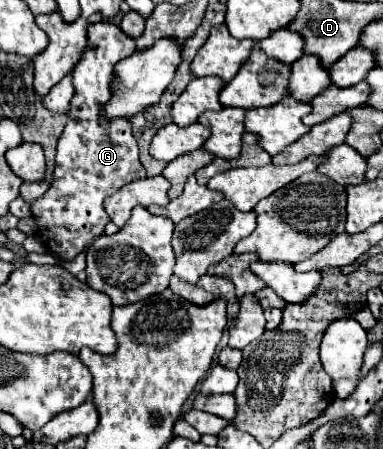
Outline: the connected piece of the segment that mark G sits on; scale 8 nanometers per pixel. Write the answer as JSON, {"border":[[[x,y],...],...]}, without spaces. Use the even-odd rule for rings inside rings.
{"border":[[[98,22],[88,28],[88,46],[76,64],[72,78],[76,94],[70,102],[68,124],[58,138],[56,168],[50,190],[32,202],[32,214],[46,250],[60,260],[72,260],[84,252],[90,242],[104,234],[110,222],[104,200],[116,194],[124,184],[146,178],[146,170],[138,158],[138,144],[132,136],[128,118],[106,118],[104,104],[112,98],[114,66],[136,52],[136,42],[112,22]]]}

